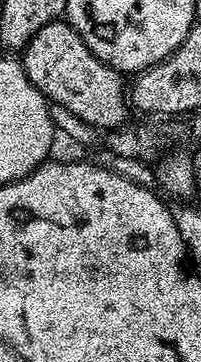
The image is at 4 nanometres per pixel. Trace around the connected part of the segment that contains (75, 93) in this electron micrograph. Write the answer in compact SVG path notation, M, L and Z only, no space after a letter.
M58 21L43 25L35 37L23 48L23 66L27 77L45 94L46 100L62 103L68 111L75 113L84 123L89 124L94 129L100 127L109 127L105 129L117 129L122 126L121 123L128 117L131 112L131 103L127 98L127 83L124 83L122 72L117 71L114 67L108 67L79 37L79 33L68 22Z

